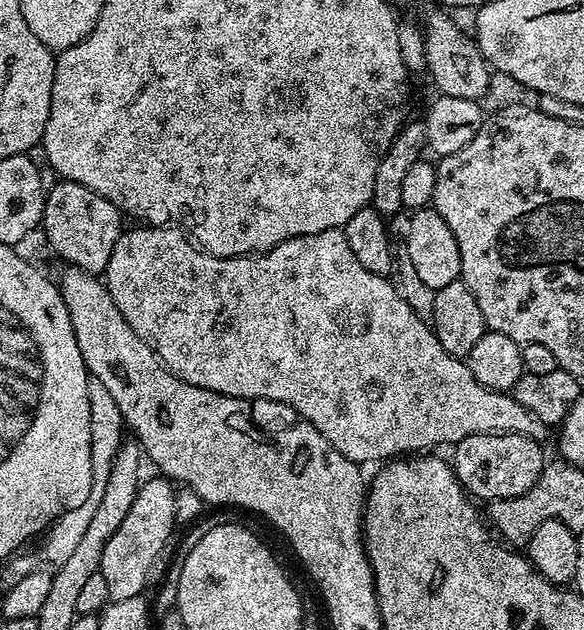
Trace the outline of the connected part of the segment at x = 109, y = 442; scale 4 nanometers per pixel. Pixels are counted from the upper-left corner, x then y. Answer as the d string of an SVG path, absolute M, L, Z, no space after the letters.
M88 377L87 383L89 384L89 412L91 413L89 436L91 437L93 480L89 488L89 496L85 496L85 504L77 504L77 508L60 514L46 531L47 543L43 546L43 554L47 558L55 558L54 560L69 557L73 548L77 548L81 536L85 536L85 528L89 528L89 520L93 520L93 512L97 512L97 504L101 504L101 496L105 492L105 482L109 480L111 461L115 459L115 453L119 451L119 443L125 438L125 423L121 416L121 408L117 408L113 395L105 389L105 384L101 384L95 378Z

